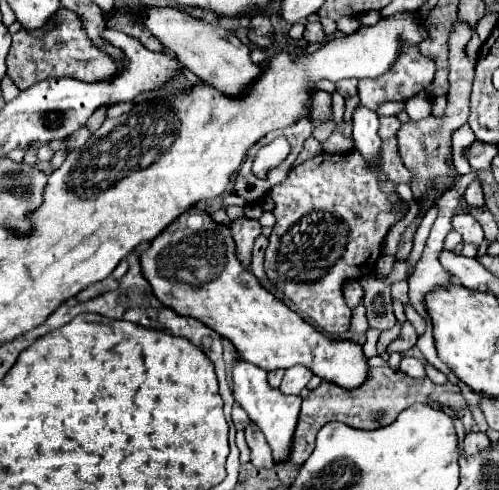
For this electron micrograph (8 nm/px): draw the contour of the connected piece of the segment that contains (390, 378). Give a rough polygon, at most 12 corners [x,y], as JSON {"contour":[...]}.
{"contour":[[370,369],[358,389],[322,381],[302,401],[288,463],[330,421],[390,425],[414,403],[466,409],[456,385]]}

